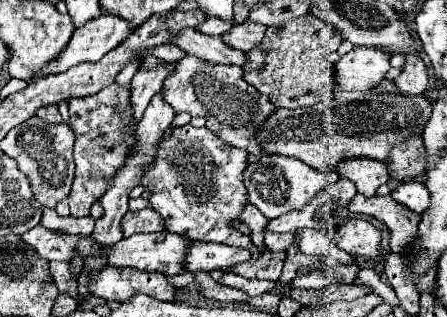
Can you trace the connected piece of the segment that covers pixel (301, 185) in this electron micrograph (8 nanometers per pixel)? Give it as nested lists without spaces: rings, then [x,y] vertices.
[[[262,156],[260,160],[248,164],[244,170],[244,184],[248,188],[248,200],[266,216],[266,218],[278,218],[286,212],[298,210],[304,204],[308,204],[322,188],[326,188],[330,182],[336,182],[336,174],[324,174],[302,160],[286,158],[286,156]]]

